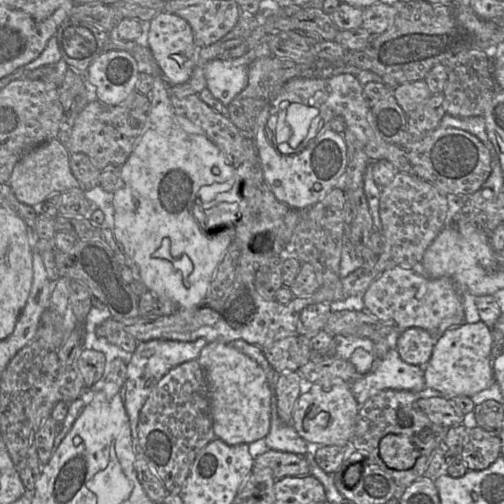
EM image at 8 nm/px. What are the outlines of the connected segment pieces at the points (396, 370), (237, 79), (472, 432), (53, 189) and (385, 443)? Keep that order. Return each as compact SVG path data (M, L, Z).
M397 348L389 349L383 357L376 357L370 370L351 382L350 387L359 407L371 396L385 389L420 392L426 388L424 367L406 363L401 359Z
M251 51L235 58L215 58L203 65L206 87L222 104L228 105L247 85L248 68L256 59Z
M479 426L468 428L469 439L461 453L468 470L481 471L491 466L501 455L498 435Z
M58 138L49 140L25 153L16 163L10 176L9 186L21 203L34 207L54 193L64 192L80 184L69 165L70 153Z
M387 434L379 444L380 456L385 465L394 470L411 468L420 455L411 439L402 434Z

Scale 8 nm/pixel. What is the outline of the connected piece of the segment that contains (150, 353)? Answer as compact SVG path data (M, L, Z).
M203 338L191 342L162 339L138 342L135 351L131 354L130 361L127 363L126 381L120 389L120 395L129 417L132 446L136 455L139 455L138 423L140 411L151 391L172 368L190 360L197 360L206 344L207 342Z

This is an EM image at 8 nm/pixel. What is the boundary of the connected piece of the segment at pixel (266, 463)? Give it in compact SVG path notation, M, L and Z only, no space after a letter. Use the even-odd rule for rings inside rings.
M268 449L254 461L257 467L269 468L275 481L284 477L305 476L310 473L305 455Z

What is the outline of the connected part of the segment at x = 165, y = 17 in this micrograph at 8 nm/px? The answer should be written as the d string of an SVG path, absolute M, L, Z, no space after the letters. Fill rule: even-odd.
M163 10L150 21L148 45L167 80L173 85L186 82L198 64L199 49L194 42L191 26L176 14Z

